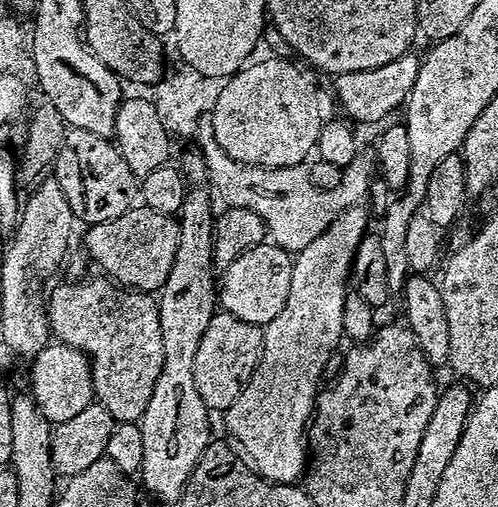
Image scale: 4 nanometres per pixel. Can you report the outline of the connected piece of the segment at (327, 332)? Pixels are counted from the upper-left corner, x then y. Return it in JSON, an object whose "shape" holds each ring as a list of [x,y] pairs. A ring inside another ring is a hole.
{"shape":[[[356,205],[354,207],[350,207],[349,209],[345,209],[336,219],[334,219],[332,221],[332,223],[329,225],[329,227],[327,229],[325,229],[322,238],[324,240],[328,240],[331,239],[331,244],[328,245],[327,248],[324,249],[323,251],[323,242],[324,240],[322,238],[318,238],[318,239],[314,239],[313,241],[309,241],[309,245],[305,245],[305,249],[301,249],[300,251],[297,252],[297,254],[294,256],[292,265],[291,265],[291,276],[289,277],[289,285],[287,286],[287,296],[285,297],[284,301],[283,301],[283,308],[281,309],[281,311],[279,313],[277,313],[277,317],[273,317],[273,321],[269,321],[263,328],[261,331],[261,346],[257,352],[257,362],[254,364],[253,370],[250,372],[250,374],[248,374],[246,376],[245,382],[242,384],[241,390],[239,395],[236,397],[236,399],[234,399],[233,402],[231,402],[231,406],[226,408],[225,414],[222,416],[223,419],[223,427],[225,430],[227,430],[227,435],[229,438],[231,438],[231,443],[233,446],[235,446],[235,455],[238,460],[238,462],[240,464],[242,464],[242,466],[244,468],[246,468],[246,470],[248,471],[252,471],[254,473],[254,475],[258,475],[260,479],[265,479],[267,480],[268,483],[290,483],[290,484],[294,484],[296,482],[295,479],[300,476],[302,476],[304,474],[305,471],[305,462],[307,459],[307,451],[305,448],[305,432],[311,422],[311,413],[314,410],[314,403],[316,401],[317,398],[317,392],[320,390],[321,387],[321,382],[319,383],[319,378],[322,377],[323,375],[323,366],[326,365],[327,363],[327,358],[330,357],[331,355],[331,350],[334,349],[335,346],[338,345],[339,343],[339,339],[341,340],[341,336],[343,335],[343,300],[345,298],[345,292],[343,292],[343,286],[346,288],[348,286],[349,283],[349,275],[348,272],[350,272],[351,269],[351,258],[354,257],[354,255],[357,253],[357,245],[361,245],[361,241],[363,240],[364,234],[365,232],[368,230],[367,227],[367,215],[365,212],[363,212],[364,208],[362,206]],[[330,271],[332,271],[332,275],[331,275],[331,283],[332,283],[332,287],[326,287],[325,284],[323,284],[323,278],[326,277],[327,274],[330,273]]]}

